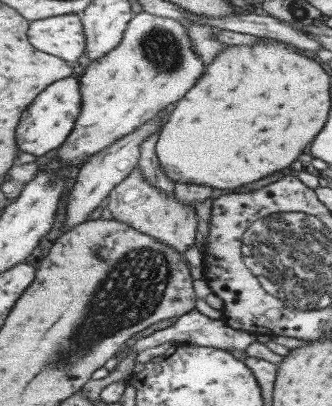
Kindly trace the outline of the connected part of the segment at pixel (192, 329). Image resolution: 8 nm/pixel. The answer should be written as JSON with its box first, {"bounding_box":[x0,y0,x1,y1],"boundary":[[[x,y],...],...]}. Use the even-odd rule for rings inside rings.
{"bounding_box":[117,311,254,359],"boundary":[[[189,311],[187,314],[180,315],[178,321],[172,326],[168,326],[162,330],[157,330],[151,335],[140,339],[133,347],[130,347],[127,352],[123,352],[117,355],[117,358],[122,359],[128,352],[145,351],[152,347],[157,347],[158,345],[163,345],[168,341],[174,341],[175,345],[185,345],[194,347],[207,347],[217,350],[222,350],[229,352],[230,350],[245,350],[249,343],[254,341],[254,337],[247,335],[243,330],[231,329],[227,324],[225,324],[221,319],[210,319],[209,317],[195,311]]]}

